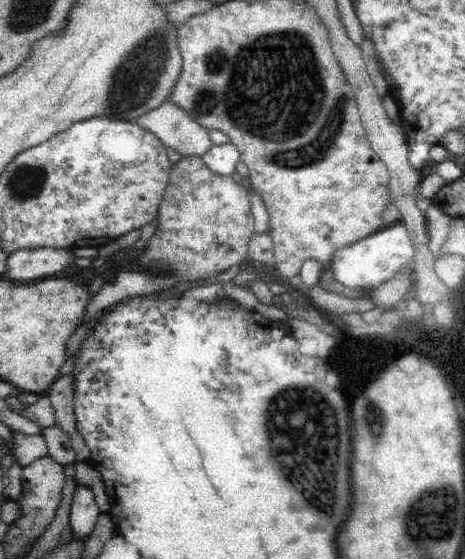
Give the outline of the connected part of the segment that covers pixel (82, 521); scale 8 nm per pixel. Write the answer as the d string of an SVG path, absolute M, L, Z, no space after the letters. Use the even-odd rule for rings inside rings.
M77 485L70 503L69 522L75 539L85 540L93 531L102 512L90 487Z

